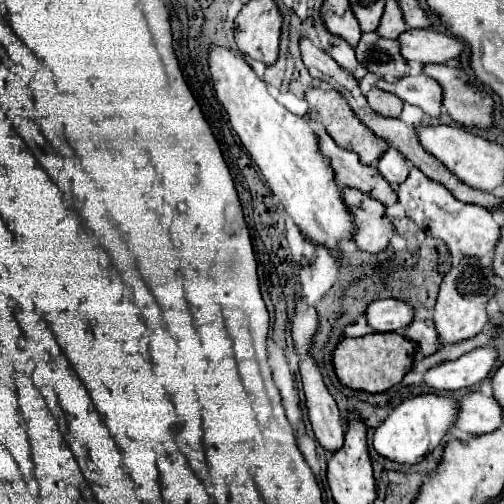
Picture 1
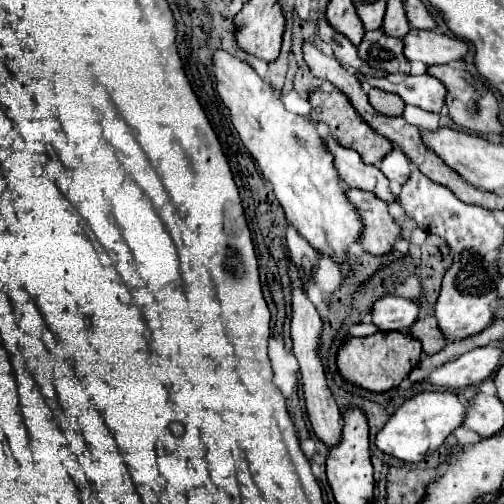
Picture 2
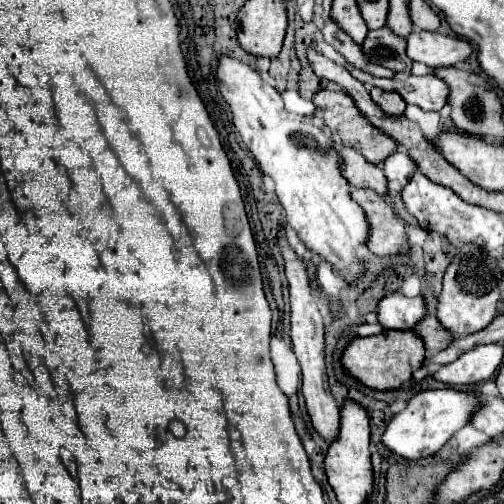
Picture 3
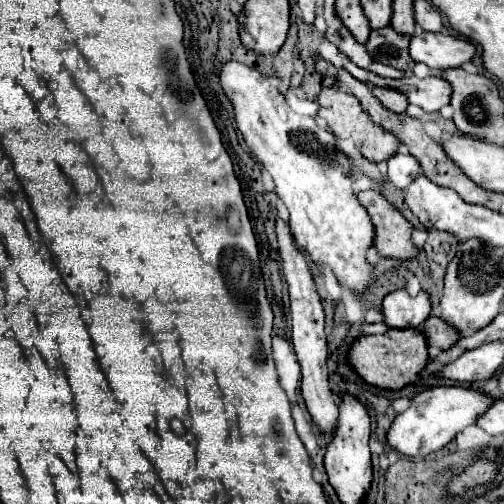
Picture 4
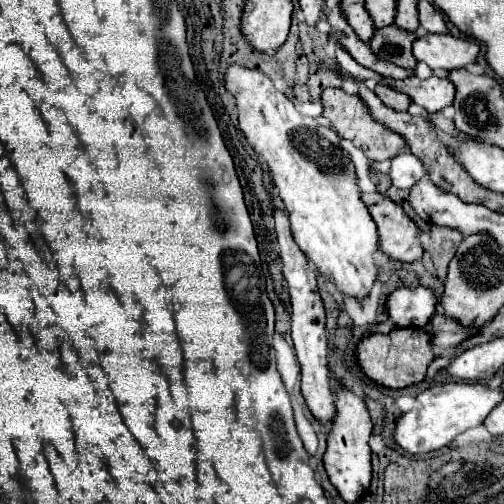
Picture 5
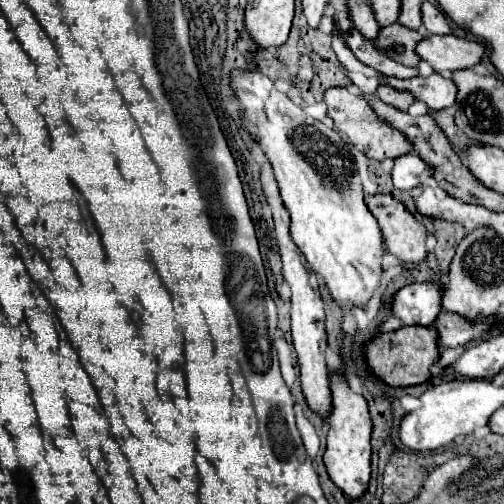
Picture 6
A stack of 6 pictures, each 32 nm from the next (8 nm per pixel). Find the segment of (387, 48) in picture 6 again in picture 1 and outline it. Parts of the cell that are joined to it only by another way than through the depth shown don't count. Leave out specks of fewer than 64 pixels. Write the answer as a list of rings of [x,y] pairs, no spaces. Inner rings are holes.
[[[374,32],[362,34],[356,46],[356,58],[368,72],[374,72],[378,78],[402,78],[408,74],[410,66],[400,56],[396,40],[380,40]]]

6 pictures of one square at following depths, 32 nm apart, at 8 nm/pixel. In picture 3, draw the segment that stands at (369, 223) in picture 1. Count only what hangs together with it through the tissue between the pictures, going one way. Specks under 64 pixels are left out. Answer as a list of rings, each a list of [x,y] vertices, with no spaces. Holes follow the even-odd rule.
[[[352,190],[352,200],[358,202],[366,214],[370,232],[366,240],[366,248],[376,256],[398,254],[400,246],[408,242],[406,226],[400,222],[384,198],[380,198],[372,190]]]

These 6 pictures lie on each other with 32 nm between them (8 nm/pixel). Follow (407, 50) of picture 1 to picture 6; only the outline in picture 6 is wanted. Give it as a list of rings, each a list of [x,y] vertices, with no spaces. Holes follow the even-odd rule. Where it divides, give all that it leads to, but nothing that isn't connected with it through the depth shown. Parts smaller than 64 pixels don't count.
[[[426,36],[416,44],[416,54],[436,72],[454,72],[480,62],[484,46],[474,40],[448,36]]]

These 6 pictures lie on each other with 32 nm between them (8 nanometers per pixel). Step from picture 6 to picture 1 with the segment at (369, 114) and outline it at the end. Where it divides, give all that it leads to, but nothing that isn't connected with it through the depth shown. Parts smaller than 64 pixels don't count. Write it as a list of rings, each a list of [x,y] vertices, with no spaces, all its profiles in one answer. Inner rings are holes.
[[[310,88],[304,94],[306,102],[308,102],[308,116],[316,122],[322,122],[326,132],[332,136],[332,140],[346,150],[352,150],[360,156],[362,164],[372,164],[378,160],[378,156],[382,156],[382,152],[388,148],[388,144],[384,144],[384,140],[380,140],[378,136],[374,136],[356,116],[354,112],[348,108],[348,102],[336,92],[336,90],[322,90],[322,88]]]

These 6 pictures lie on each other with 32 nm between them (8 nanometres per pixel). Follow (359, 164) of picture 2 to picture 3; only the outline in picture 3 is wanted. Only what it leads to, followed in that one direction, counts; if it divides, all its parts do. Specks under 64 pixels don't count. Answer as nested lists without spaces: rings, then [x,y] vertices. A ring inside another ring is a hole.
[[[334,144],[332,148],[340,156],[340,172],[352,186],[364,186],[374,190],[378,196],[388,198],[388,180],[378,166],[368,164],[356,150],[344,148],[342,144]]]

